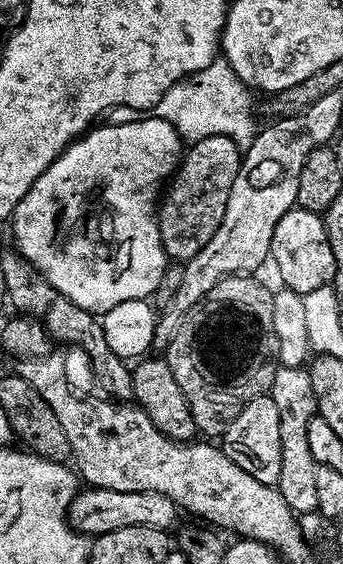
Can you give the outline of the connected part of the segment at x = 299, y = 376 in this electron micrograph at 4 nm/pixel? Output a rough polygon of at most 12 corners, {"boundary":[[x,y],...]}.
{"boundary":[[306,366],[275,370],[281,416],[278,489],[300,516],[318,512],[309,423],[319,410]]}

